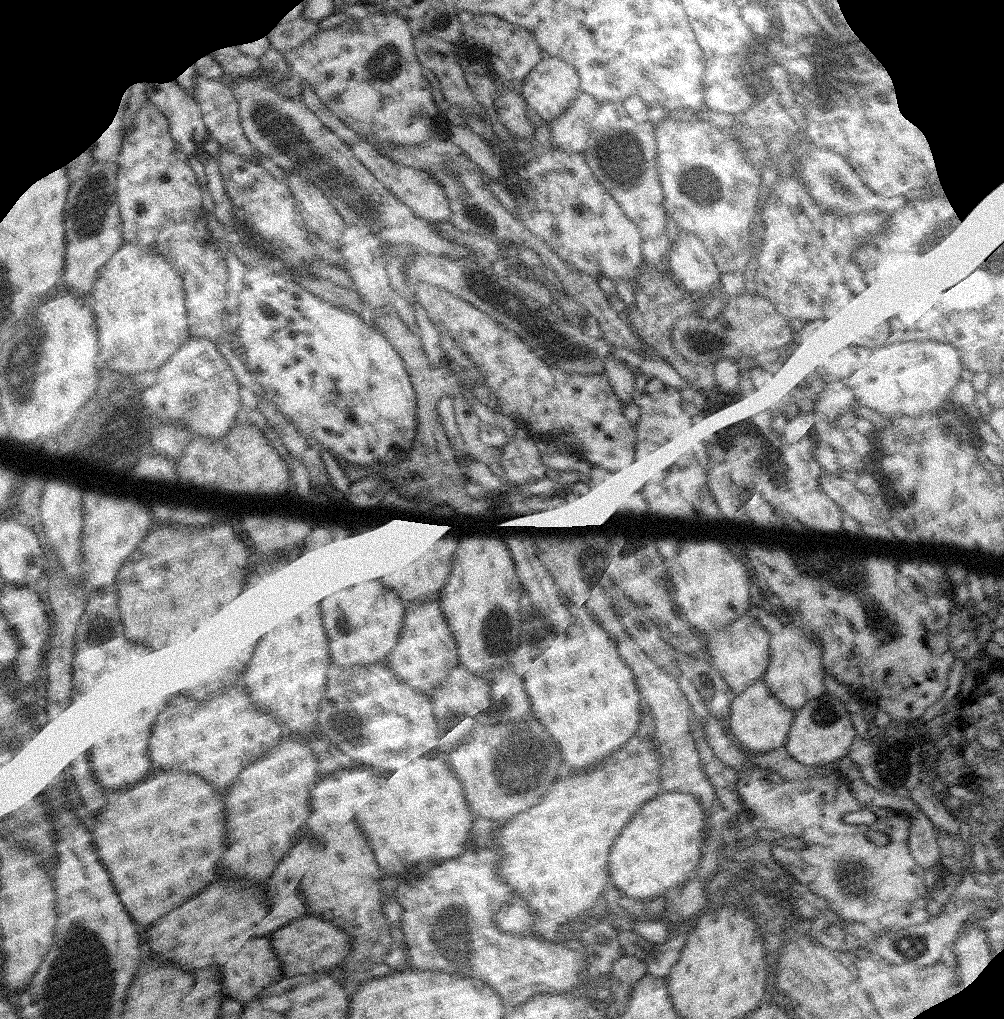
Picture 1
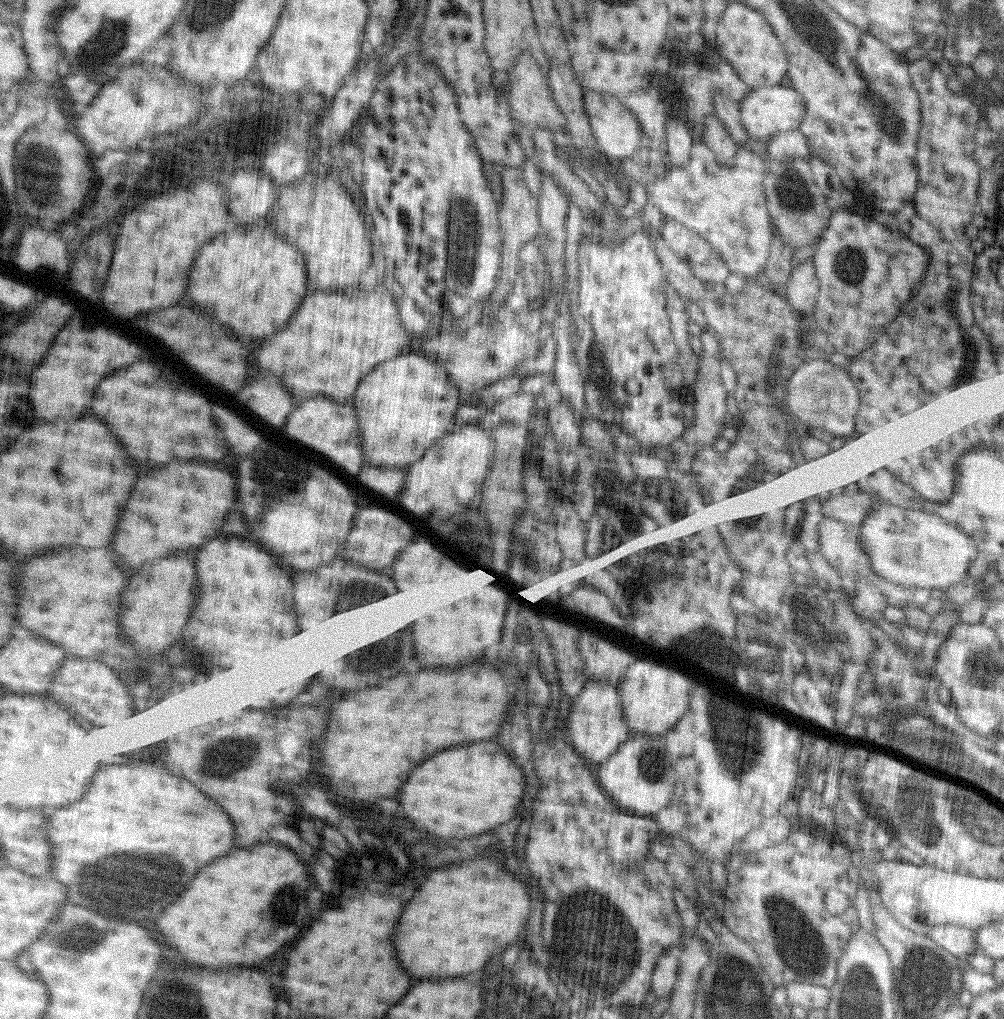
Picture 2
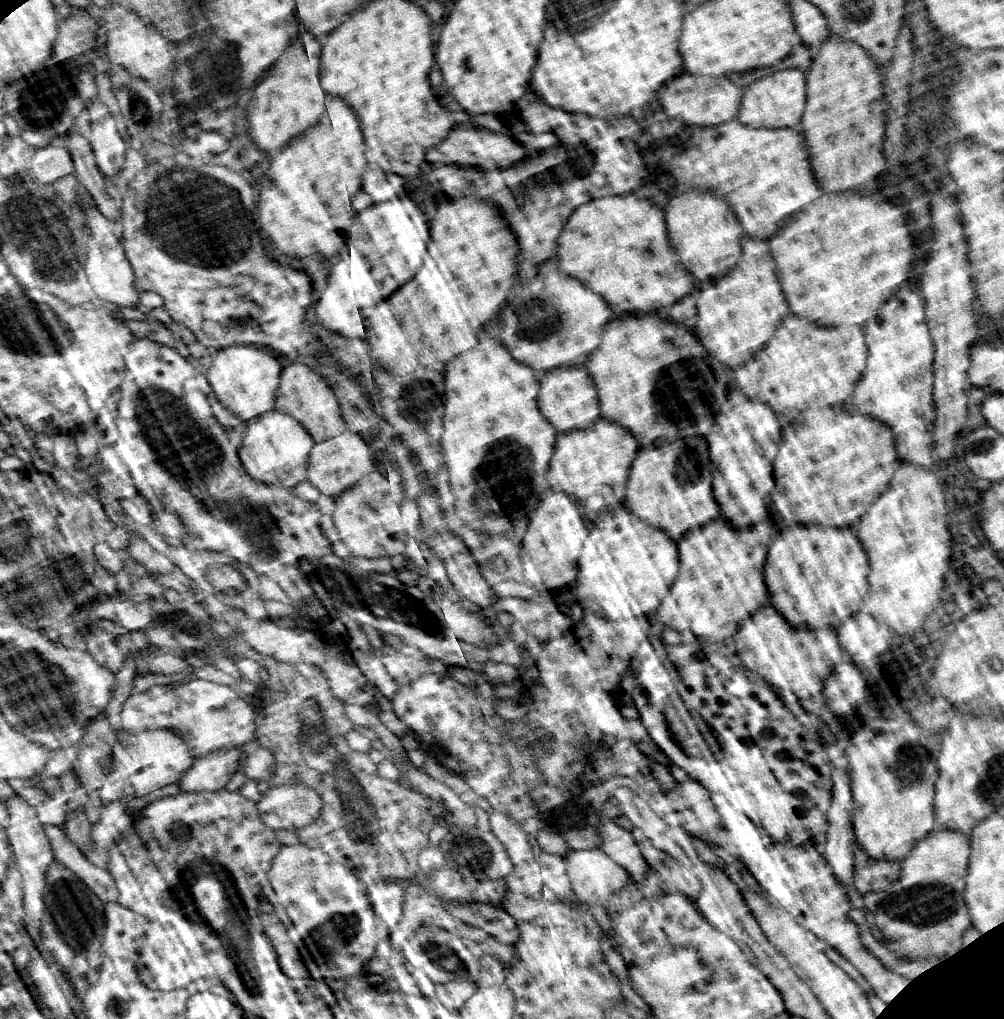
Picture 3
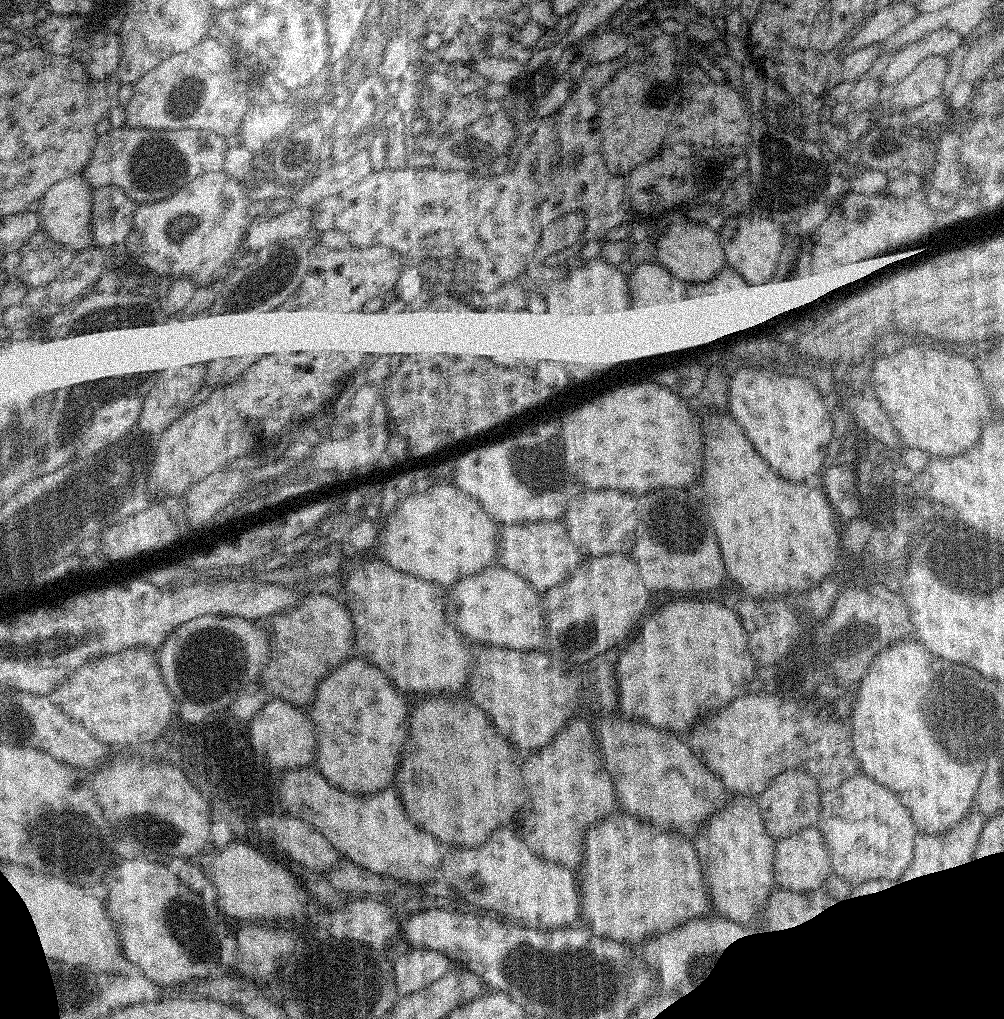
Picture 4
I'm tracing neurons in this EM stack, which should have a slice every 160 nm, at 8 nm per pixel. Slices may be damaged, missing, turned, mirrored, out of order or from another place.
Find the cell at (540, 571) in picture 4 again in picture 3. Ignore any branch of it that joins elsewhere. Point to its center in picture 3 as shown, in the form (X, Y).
(591, 465)

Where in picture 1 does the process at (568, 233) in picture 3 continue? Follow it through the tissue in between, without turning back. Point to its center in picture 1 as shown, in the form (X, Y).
(412, 806)

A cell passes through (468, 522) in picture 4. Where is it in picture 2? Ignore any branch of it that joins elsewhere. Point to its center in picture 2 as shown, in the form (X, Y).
(405, 405)

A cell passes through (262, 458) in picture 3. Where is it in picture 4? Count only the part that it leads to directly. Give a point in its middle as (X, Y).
(694, 256)

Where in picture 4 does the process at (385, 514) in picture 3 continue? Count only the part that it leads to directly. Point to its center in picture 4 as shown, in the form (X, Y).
(594, 305)

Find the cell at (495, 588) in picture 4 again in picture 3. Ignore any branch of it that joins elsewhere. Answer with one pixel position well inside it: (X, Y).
(669, 488)

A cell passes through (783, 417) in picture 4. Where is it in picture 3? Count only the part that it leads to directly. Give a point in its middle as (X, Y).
(360, 264)

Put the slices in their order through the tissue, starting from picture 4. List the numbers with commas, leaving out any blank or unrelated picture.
4, 1, 2, 3

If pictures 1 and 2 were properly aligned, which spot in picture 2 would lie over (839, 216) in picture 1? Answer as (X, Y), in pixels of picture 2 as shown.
(945, 362)

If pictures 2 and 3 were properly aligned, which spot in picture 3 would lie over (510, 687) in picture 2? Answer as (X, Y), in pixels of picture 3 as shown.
(400, 339)

